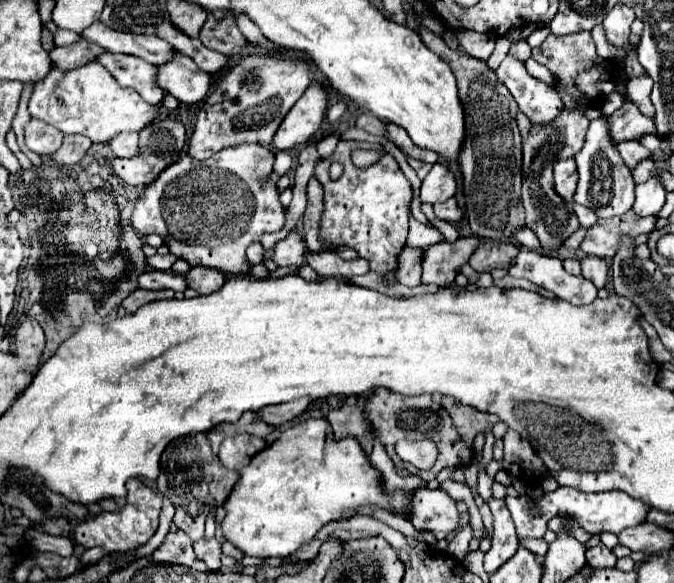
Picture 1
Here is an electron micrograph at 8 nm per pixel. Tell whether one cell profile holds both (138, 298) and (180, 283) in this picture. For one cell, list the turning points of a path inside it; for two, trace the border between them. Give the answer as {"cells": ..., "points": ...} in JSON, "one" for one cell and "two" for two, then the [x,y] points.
{"cells":"two","points":[[136,286],[143,288],[144,290],[151,291],[162,291],[165,289],[172,289],[175,293]]}

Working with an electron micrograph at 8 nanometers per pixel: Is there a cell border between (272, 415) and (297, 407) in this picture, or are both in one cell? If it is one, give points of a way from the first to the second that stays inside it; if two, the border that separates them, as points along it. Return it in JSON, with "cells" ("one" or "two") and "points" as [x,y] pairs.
{"cells":"one","points":[[284,410]]}

